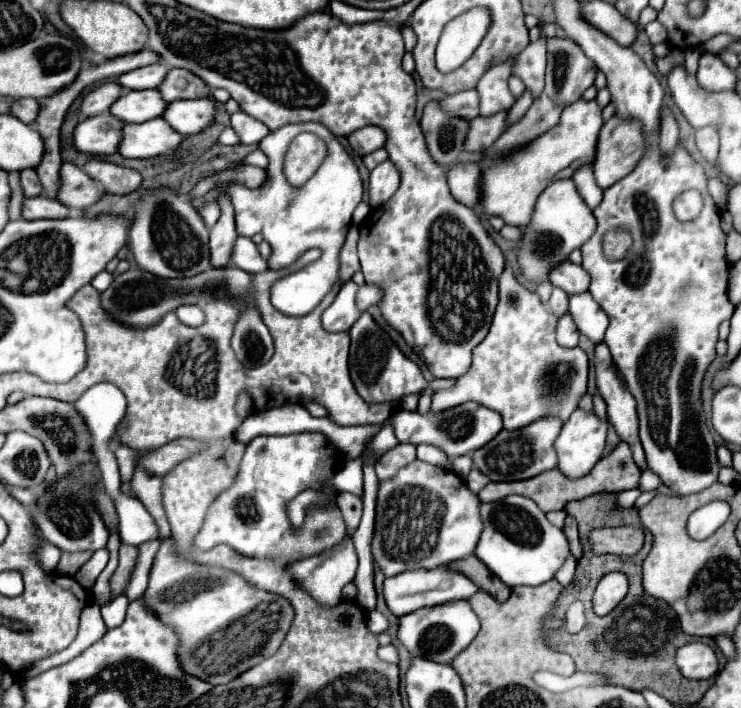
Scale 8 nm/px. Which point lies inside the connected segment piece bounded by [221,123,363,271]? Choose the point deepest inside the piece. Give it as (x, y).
(320, 211)

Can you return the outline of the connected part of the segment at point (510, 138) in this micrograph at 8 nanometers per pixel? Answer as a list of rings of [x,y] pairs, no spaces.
[[[551,37],[547,39],[547,75],[545,75],[545,89],[541,93],[541,97],[529,107],[529,111],[525,113],[525,117],[511,125],[487,151],[485,155],[491,155],[495,151],[509,151],[515,147],[521,147],[529,141],[533,141],[535,137],[543,135],[549,127],[559,123],[559,115],[563,111],[563,107],[567,103],[575,103],[577,99],[581,99],[583,91],[587,87],[593,85],[595,75],[597,75],[597,65],[585,57],[585,53],[581,51],[581,47],[577,47],[577,43],[573,43],[571,39],[561,39],[561,37]]]

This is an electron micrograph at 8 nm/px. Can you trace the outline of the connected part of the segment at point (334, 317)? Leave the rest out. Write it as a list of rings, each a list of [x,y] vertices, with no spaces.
[[[353,281],[345,283],[337,293],[333,305],[323,313],[323,327],[327,331],[349,331],[351,325],[359,319],[361,311],[355,305],[357,285]]]

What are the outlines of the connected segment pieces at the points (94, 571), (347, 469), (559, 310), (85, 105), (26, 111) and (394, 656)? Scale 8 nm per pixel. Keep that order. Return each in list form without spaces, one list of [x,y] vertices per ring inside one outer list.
[[[103,547],[101,551],[95,551],[93,557],[77,571],[77,575],[75,575],[77,583],[81,583],[81,587],[85,587],[89,591],[93,587],[95,579],[99,577],[99,573],[105,569],[107,561],[109,561],[109,549],[107,547]]]
[[[365,457],[347,461],[345,467],[337,471],[335,477],[331,479],[331,487],[363,497],[363,463],[365,463]]]
[[[555,287],[551,293],[551,299],[549,299],[549,307],[551,307],[551,313],[555,313],[557,317],[565,315],[569,309],[569,295],[565,291],[561,291],[559,287]]]
[[[107,81],[107,83],[95,87],[81,101],[81,107],[79,107],[81,119],[105,113],[119,95],[121,95],[121,87],[115,81]]]
[[[17,99],[11,105],[11,115],[15,115],[17,119],[21,119],[23,123],[31,123],[35,121],[39,111],[39,103],[37,99]]]
[[[392,644],[380,646],[378,656],[388,663],[398,664],[399,657],[396,648]]]

